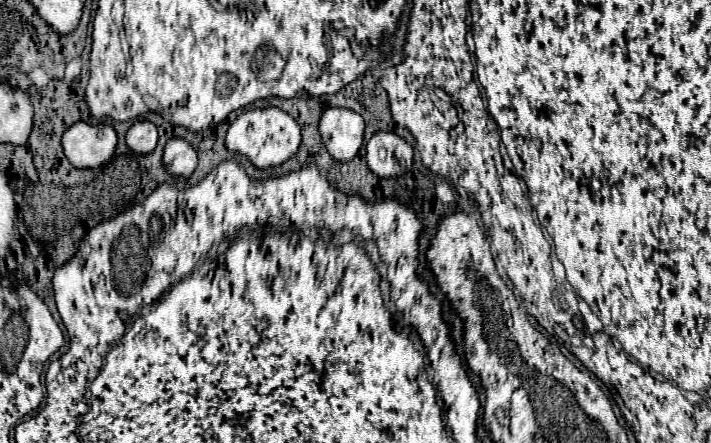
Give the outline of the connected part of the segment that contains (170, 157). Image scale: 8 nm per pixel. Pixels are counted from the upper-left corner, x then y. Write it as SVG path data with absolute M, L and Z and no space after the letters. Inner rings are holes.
M172 138L164 148L162 162L168 174L176 178L188 178L198 164L198 156L196 150L186 140Z

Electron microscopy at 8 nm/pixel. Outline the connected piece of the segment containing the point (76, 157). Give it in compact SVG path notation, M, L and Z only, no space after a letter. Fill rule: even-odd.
M80 120L64 132L62 148L76 168L98 168L114 154L116 132L112 126L90 126Z

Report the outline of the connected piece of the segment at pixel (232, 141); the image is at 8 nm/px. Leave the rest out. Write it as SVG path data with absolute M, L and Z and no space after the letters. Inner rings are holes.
M252 108L244 114L240 114L228 128L226 132L226 148L230 152L238 152L242 156L246 156L254 168L272 168L272 166L280 166L282 162L286 162L288 158L292 158L300 146L300 126L296 124L296 120L282 112L280 108Z

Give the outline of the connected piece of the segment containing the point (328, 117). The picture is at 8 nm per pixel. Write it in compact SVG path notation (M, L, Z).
M326 108L320 116L318 132L330 156L348 162L364 142L364 120L348 108Z

